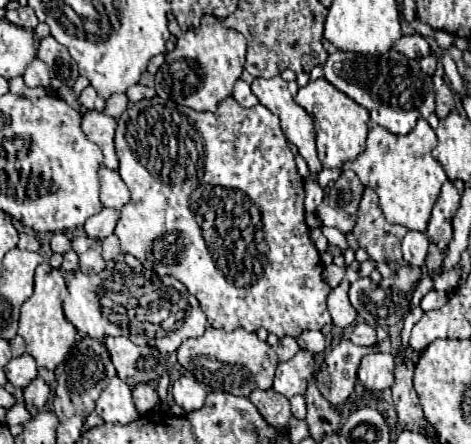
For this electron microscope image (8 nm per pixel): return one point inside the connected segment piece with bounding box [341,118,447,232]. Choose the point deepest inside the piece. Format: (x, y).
(407, 179)

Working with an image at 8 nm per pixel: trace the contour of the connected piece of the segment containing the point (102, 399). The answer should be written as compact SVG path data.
M117 376L111 378L109 386L101 392L95 412L105 422L113 422L113 424L127 424L127 422L133 422L135 418L139 418L139 414L133 406L131 388Z

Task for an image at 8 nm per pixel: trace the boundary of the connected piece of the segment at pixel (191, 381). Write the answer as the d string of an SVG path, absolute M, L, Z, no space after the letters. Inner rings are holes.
M181 376L179 380L173 382L173 398L185 412L199 410L205 404L205 396L207 392L199 386L195 378Z

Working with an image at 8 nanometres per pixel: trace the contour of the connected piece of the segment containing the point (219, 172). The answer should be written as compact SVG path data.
M159 96L151 100L141 100L131 104L117 120L117 132L115 132L115 150L119 158L119 176L127 184L131 192L131 200L123 206L115 234L121 242L123 254L133 254L143 264L151 260L153 270L163 276L169 274L183 282L187 290L199 300L209 324L213 328L221 328L225 332L233 332L237 328L245 328L249 332L255 332L257 328L265 328L267 332L283 338L283 336L299 336L305 330L321 330L327 322L331 322L329 310L327 310L327 296L331 288L325 284L321 272L323 262L319 258L317 248L313 246L309 238L309 228L305 224L305 210L303 210L303 178L297 172L295 158L287 146L287 138L279 126L279 118L271 114L265 106L257 104L253 108L241 108L231 96L219 102L217 112L197 112L187 106L179 106L171 100L163 100Z

